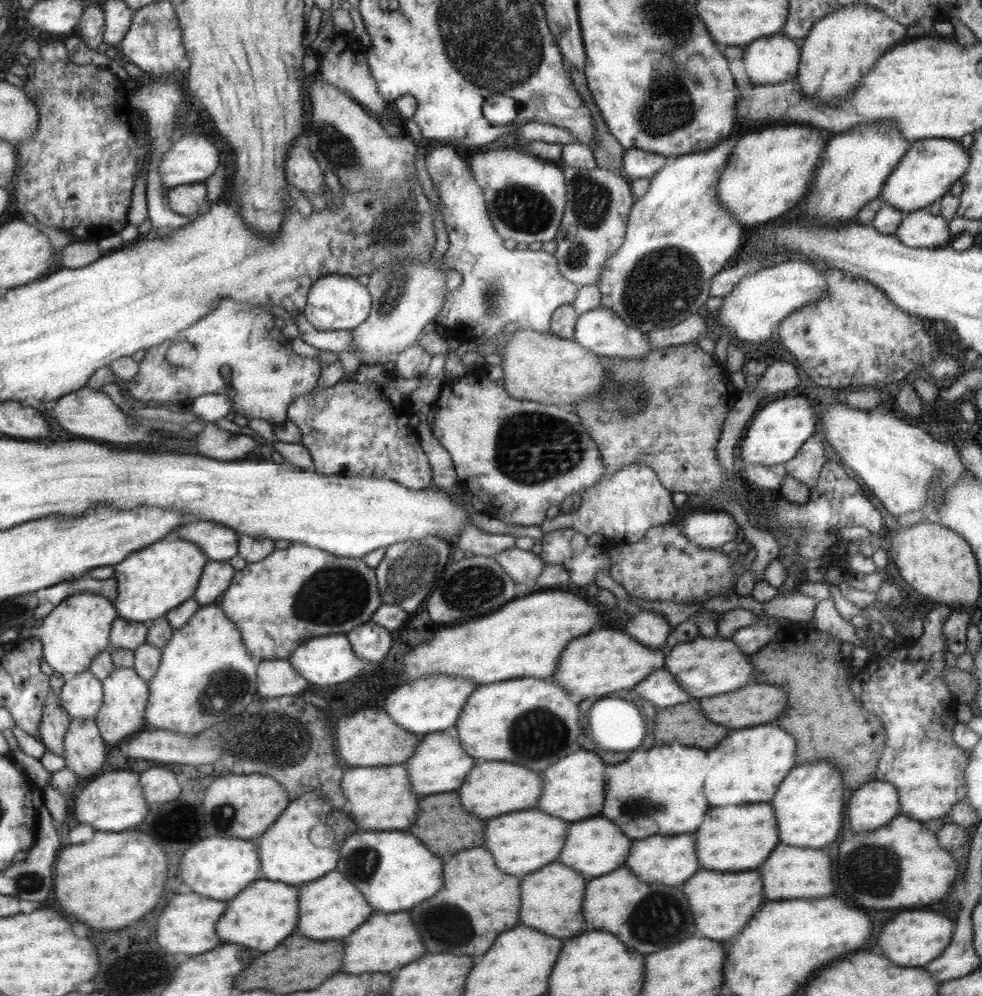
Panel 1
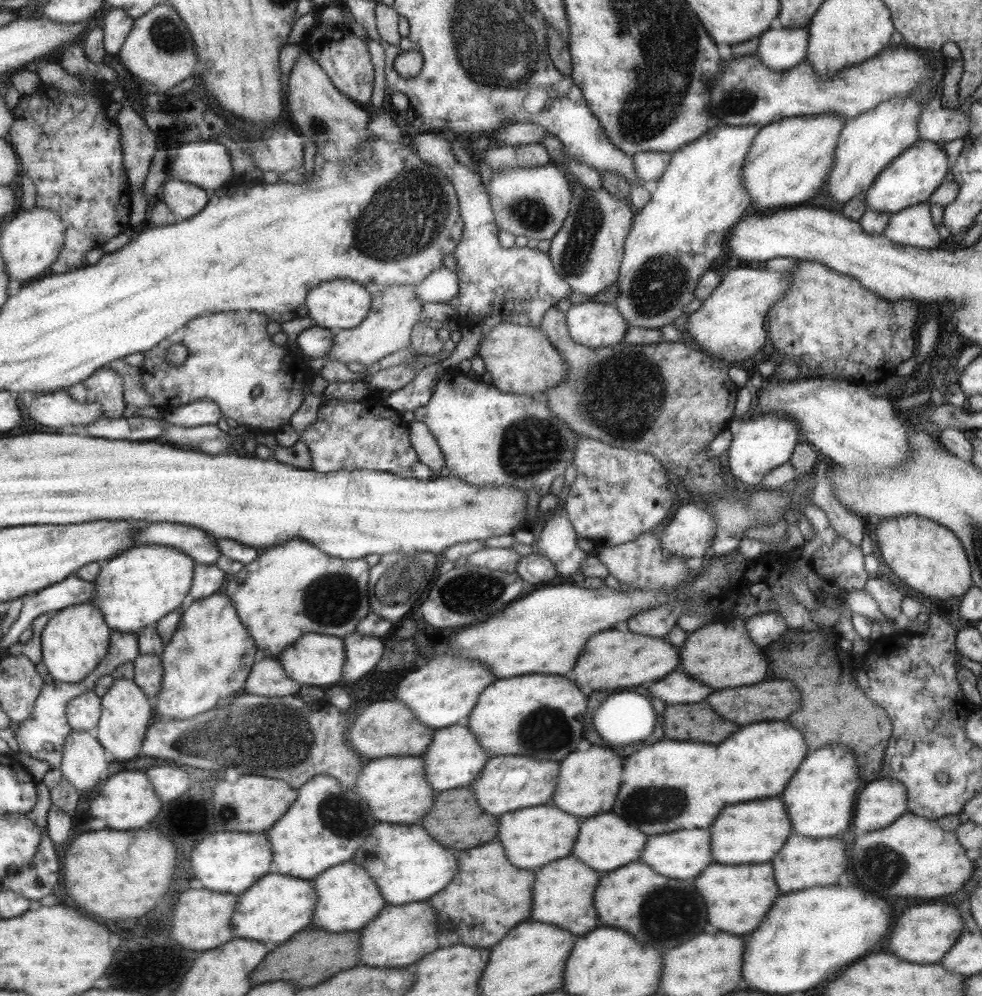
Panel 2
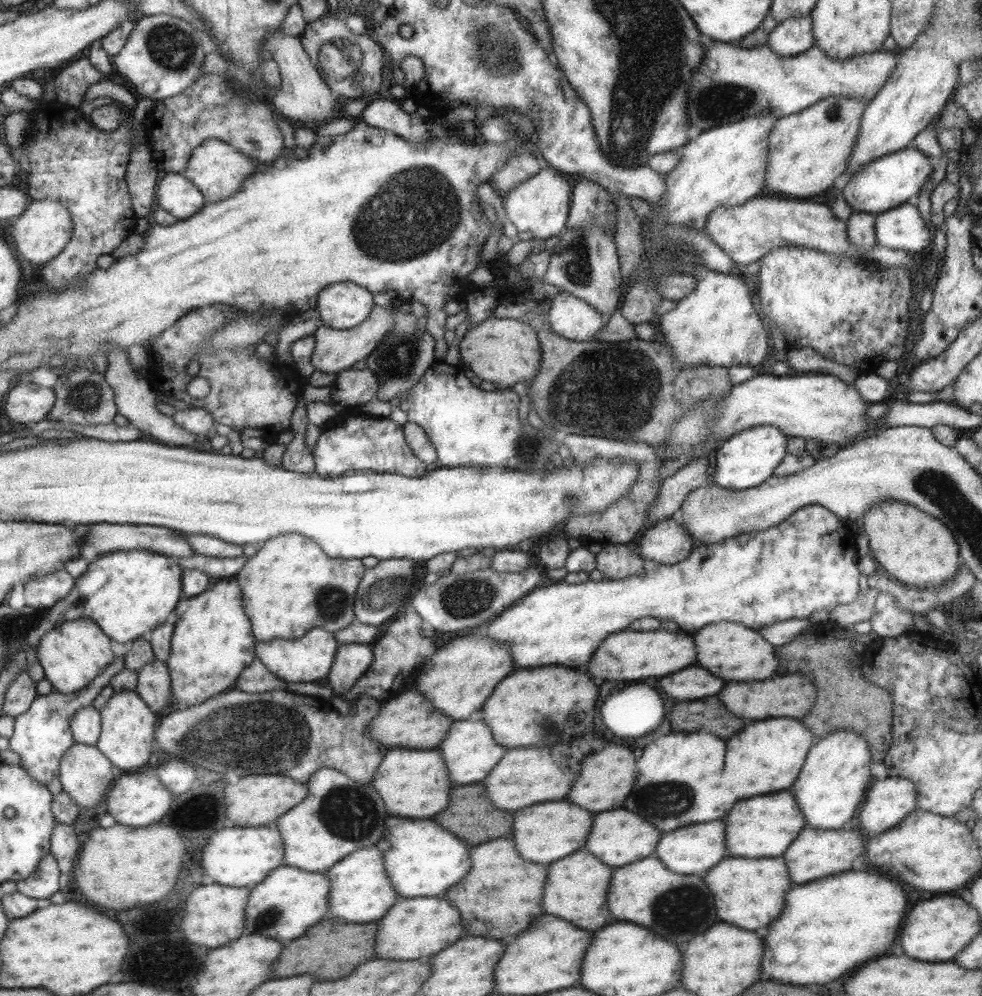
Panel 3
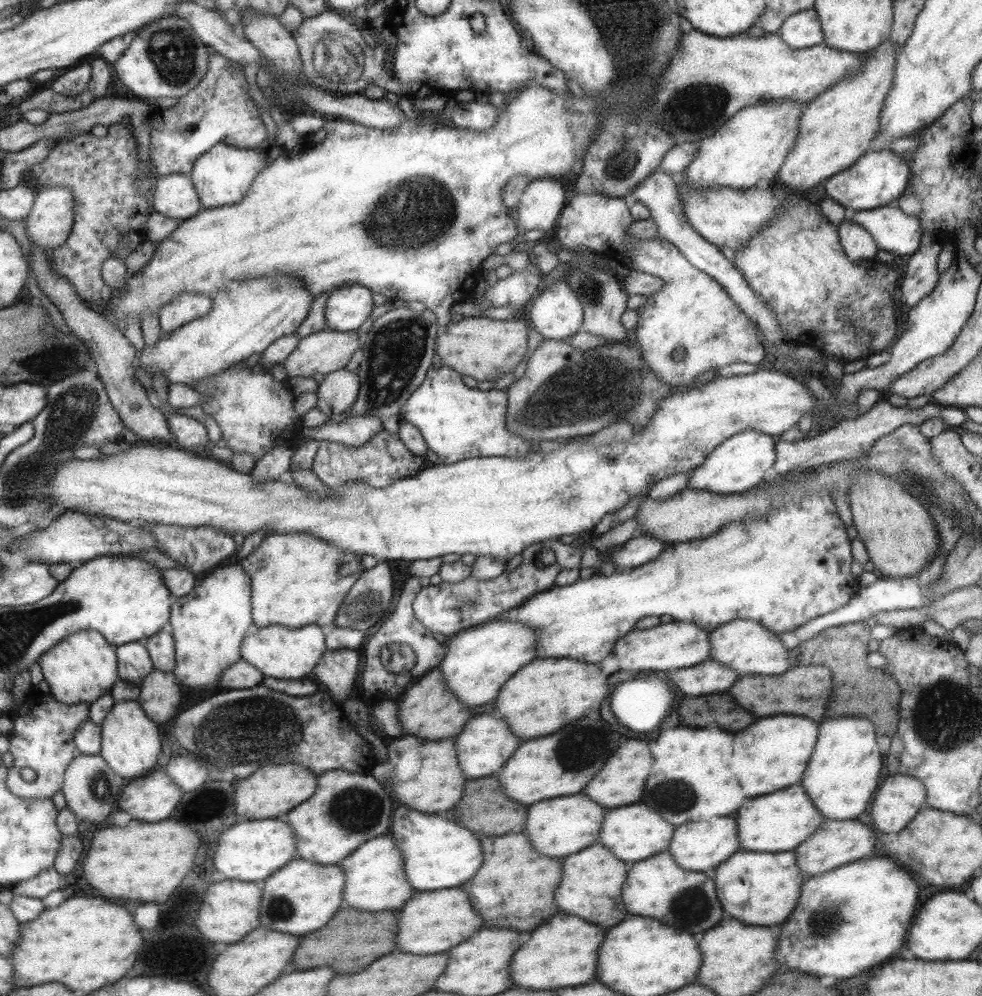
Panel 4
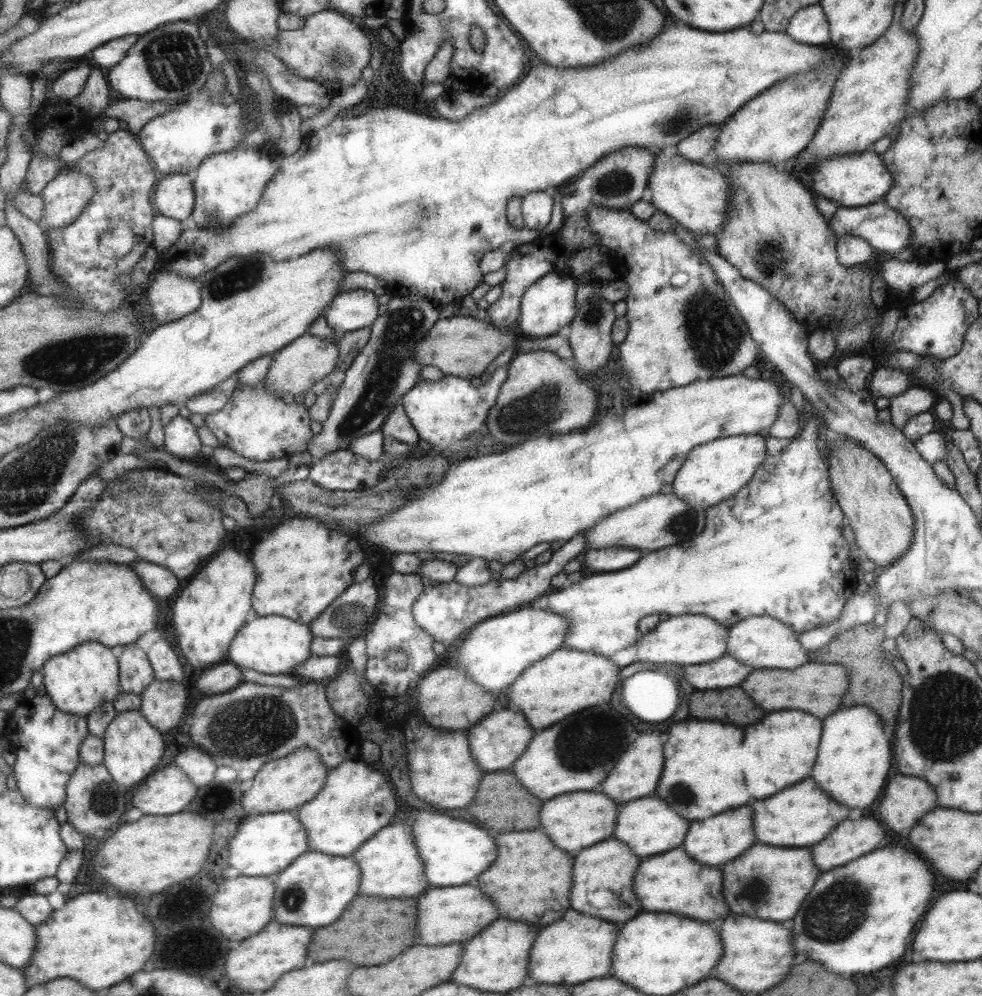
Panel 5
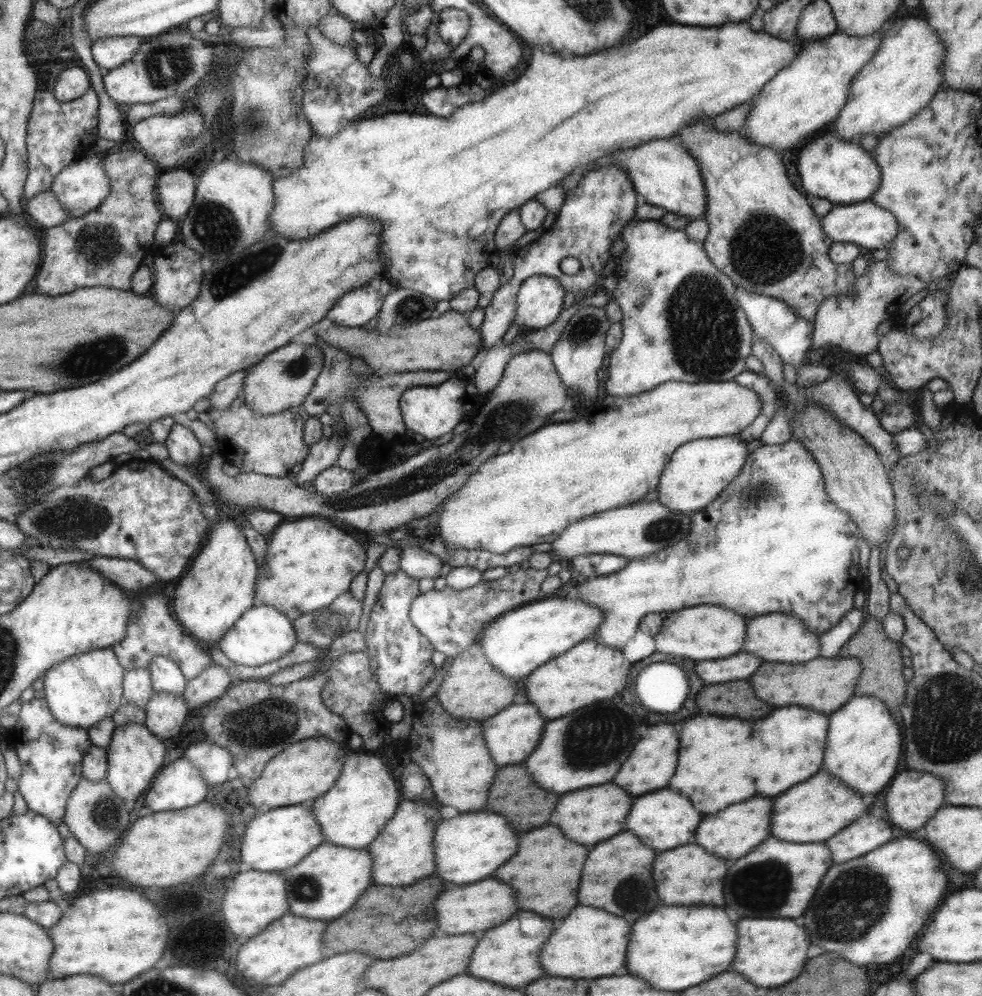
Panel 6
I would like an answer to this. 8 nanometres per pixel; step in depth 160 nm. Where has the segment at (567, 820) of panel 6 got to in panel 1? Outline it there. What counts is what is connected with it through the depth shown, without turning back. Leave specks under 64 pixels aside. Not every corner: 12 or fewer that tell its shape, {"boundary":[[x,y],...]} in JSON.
{"boundary":[[540,810],[487,820],[485,848],[505,874],[557,860],[567,821]]}

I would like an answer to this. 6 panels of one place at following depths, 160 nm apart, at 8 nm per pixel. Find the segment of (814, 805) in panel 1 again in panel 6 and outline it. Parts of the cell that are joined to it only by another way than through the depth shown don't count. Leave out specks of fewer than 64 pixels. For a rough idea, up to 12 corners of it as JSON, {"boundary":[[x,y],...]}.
{"boundary":[[879,697],[829,714],[822,768],[859,794],[897,774],[903,736]]}

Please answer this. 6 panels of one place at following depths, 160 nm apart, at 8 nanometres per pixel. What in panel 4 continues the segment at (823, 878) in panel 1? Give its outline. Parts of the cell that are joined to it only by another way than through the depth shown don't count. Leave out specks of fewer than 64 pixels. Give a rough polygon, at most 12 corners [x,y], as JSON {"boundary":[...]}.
{"boundary":[[857,820],[824,821],[794,848],[815,876],[865,858],[875,834]]}

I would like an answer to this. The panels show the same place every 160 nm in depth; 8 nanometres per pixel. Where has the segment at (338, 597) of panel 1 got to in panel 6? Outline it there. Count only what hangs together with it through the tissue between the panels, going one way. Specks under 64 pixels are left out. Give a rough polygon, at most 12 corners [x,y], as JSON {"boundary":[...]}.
{"boundary":[[323,518],[279,523],[254,598],[289,620],[329,606],[365,566]]}

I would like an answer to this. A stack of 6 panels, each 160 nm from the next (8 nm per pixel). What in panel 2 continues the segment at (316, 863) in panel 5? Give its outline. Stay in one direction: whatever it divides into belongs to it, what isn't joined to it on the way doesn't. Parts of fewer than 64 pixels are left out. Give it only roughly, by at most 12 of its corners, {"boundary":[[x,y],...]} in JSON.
{"boundary":[[271,871],[238,895],[235,937],[281,944],[311,924],[313,880]]}

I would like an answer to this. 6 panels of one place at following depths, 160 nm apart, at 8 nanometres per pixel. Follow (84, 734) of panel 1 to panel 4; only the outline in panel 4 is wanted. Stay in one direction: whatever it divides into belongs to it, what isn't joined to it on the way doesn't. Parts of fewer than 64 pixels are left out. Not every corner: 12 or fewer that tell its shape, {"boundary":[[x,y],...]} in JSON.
{"boundary":[[77,753],[61,791],[77,822],[103,822],[127,780]]}

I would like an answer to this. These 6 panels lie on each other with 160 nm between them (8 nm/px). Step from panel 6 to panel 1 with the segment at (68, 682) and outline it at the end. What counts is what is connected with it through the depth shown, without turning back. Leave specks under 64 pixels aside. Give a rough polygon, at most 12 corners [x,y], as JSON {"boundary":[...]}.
{"boundary":[[83,590],[35,630],[42,658],[63,677],[107,649],[111,601]]}

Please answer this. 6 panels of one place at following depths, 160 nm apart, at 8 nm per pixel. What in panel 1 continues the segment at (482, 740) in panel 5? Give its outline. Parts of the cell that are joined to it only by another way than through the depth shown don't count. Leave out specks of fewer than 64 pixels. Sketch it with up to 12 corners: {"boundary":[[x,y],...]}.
{"boundary":[[455,731],[421,736],[405,762],[413,792],[463,784],[476,759]]}

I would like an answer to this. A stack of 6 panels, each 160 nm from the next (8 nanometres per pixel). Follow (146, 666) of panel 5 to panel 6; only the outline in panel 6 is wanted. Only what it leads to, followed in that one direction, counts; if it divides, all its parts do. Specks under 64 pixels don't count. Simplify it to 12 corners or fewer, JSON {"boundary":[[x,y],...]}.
{"boundary":[[148,669],[125,670],[125,704],[144,709],[153,693]]}

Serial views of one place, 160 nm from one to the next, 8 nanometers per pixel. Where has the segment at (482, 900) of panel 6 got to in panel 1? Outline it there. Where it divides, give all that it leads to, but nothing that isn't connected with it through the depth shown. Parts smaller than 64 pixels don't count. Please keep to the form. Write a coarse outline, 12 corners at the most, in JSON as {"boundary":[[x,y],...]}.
{"boundary":[[409,912],[371,913],[347,936],[343,972],[389,972],[425,946]]}

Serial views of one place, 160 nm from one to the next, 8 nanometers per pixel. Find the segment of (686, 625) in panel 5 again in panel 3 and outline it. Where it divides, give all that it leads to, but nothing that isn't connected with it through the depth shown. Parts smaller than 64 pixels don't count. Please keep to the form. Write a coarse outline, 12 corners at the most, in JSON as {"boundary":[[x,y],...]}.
{"boundary":[[624,629],[595,649],[603,680],[667,676],[695,662],[686,632]]}

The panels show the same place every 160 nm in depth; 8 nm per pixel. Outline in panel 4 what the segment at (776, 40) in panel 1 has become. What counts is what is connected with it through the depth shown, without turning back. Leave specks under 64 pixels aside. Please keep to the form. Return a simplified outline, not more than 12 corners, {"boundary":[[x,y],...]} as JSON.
{"boundary":[[813,7],[790,14],[777,34],[792,49],[823,43]]}

